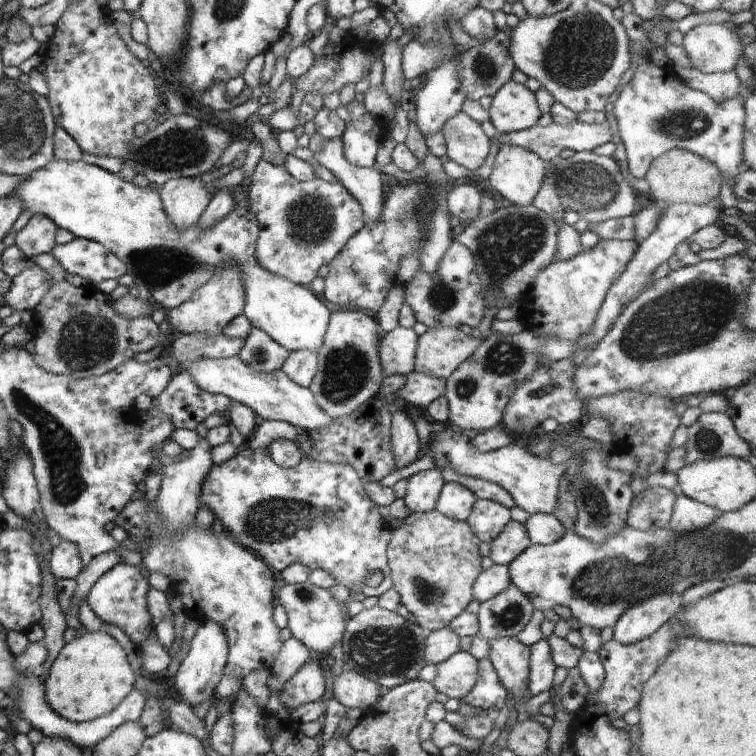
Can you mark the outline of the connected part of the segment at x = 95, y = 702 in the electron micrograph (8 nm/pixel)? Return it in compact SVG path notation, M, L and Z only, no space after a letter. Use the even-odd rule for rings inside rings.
M88 631L85 635L73 639L63 646L59 655L51 664L43 683L45 684L47 703L53 710L66 720L83 723L106 716L109 712L112 712L135 688L134 683L138 675L130 667L126 652L114 637L108 633Z

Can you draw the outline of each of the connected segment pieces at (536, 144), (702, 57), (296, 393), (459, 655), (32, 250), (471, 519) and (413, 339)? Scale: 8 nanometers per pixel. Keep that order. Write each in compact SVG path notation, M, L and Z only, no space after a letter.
M574 121L568 124L559 125L551 123L547 126L541 126L536 123L530 128L514 131L511 133L502 133L499 138L500 147L508 145L509 147L520 147L534 154L537 154L543 161L550 162L559 158L562 150L574 150L576 153L580 151L593 151L596 147L612 140L612 131L610 131L609 123L605 121L601 124L587 124Z
M720 23L696 26L684 35L682 42L691 66L703 73L734 69L743 52L738 34Z
M238 356L219 359L201 358L196 362L180 366L192 375L193 381L202 390L226 395L231 401L249 406L259 421L268 419L286 421L305 432L329 427L338 420L319 408L309 387L296 384L281 368L269 373L256 373Z
M458 651L438 666L438 676L432 683L438 692L443 692L452 700L452 703L459 702L474 688L479 679L478 659L468 651Z
M33 214L28 223L17 232L16 246L29 260L42 253L50 253L56 246L55 234L58 230L52 219Z
M477 499L466 522L481 542L491 543L510 519L510 509L506 506L488 499Z
M399 324L382 334L379 359L386 376L400 375L406 378L413 371L418 339L412 327Z

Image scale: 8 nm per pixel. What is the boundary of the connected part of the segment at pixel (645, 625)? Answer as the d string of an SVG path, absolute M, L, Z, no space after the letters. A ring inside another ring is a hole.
M662 593L637 602L620 615L612 627L612 639L632 644L654 634L680 612L681 600L680 593Z

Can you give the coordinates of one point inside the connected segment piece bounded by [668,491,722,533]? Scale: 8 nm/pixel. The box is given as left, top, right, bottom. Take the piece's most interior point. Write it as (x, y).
(688, 514)

